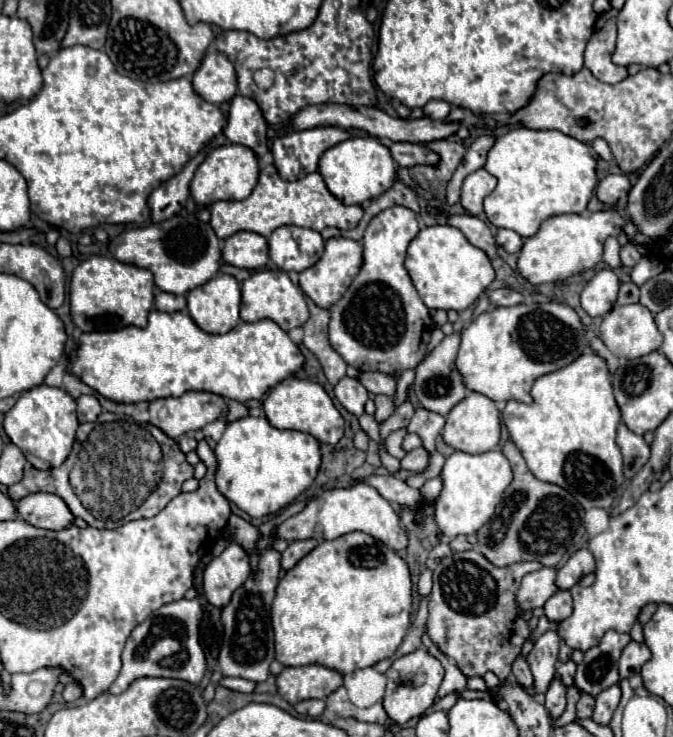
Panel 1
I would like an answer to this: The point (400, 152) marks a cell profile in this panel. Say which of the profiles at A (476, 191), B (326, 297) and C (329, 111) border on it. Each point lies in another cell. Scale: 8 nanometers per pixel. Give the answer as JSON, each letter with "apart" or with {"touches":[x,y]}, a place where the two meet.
{"A":"apart","B":"apart","C":{"touches":[408,142]}}

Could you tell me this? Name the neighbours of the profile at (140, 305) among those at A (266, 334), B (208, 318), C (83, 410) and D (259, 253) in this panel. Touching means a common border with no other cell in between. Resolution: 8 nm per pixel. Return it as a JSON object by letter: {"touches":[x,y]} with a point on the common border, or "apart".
{"A":{"touches":[123,326]},"B":"apart","C":"apart","D":"apart"}

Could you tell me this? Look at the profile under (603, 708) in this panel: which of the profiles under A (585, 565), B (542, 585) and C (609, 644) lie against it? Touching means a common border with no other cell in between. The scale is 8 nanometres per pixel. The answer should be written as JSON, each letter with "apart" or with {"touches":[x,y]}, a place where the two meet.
{"A":"apart","B":"apart","C":{"touches":[606,688]}}

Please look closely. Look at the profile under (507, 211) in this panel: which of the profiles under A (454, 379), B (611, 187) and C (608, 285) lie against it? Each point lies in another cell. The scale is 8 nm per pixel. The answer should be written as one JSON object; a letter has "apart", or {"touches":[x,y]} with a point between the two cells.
{"A":"apart","B":{"touches":[595,188]},"C":"apart"}

